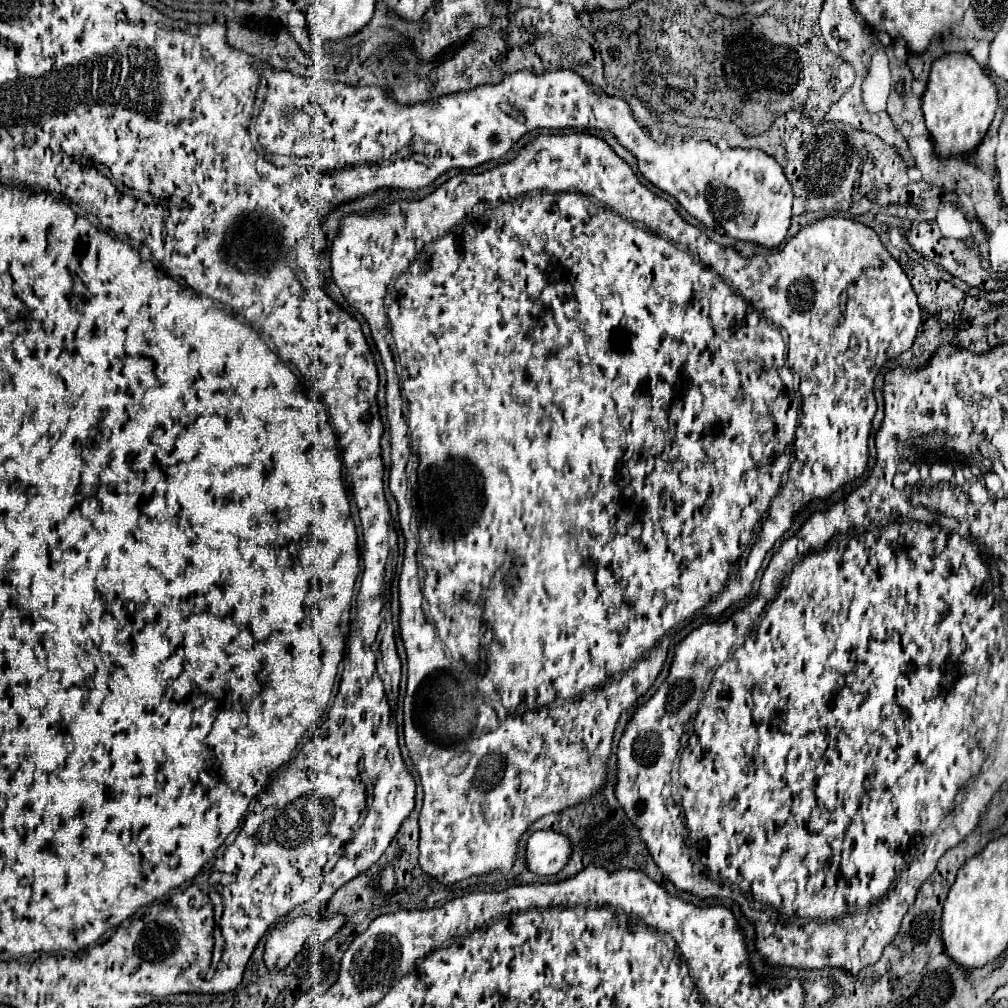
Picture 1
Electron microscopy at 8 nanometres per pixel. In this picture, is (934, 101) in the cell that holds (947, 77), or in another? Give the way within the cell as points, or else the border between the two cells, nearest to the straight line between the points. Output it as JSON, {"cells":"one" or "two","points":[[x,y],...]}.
{"cells":"one","points":[[939,87]]}

